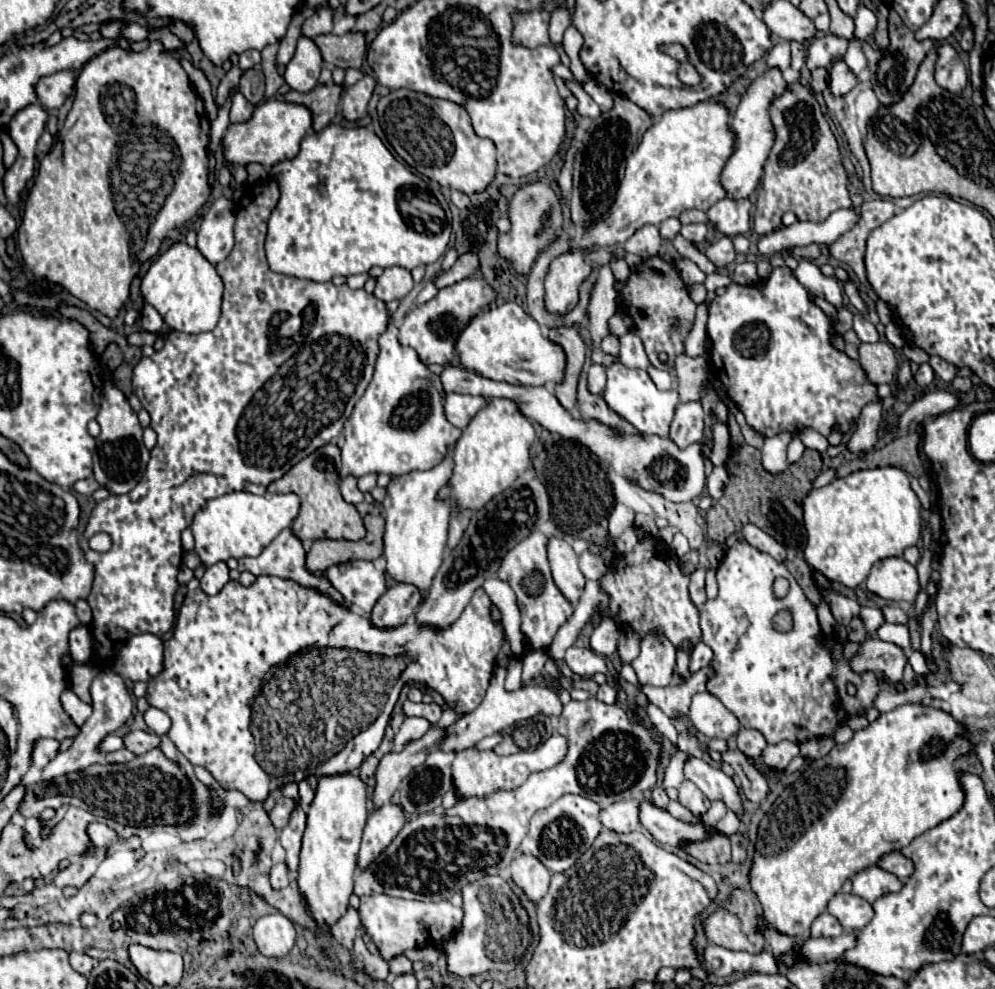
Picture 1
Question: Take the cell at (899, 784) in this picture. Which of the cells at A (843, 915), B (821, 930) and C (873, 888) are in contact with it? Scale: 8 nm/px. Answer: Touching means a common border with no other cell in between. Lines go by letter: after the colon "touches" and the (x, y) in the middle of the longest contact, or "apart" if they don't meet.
A: touches (831, 898)
B: touches (813, 921)
C: touches (862, 870)

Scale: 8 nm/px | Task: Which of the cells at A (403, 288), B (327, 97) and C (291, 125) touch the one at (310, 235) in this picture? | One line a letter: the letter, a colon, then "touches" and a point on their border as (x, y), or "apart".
A: touches (399, 266)
B: touches (322, 129)
C: touches (297, 153)

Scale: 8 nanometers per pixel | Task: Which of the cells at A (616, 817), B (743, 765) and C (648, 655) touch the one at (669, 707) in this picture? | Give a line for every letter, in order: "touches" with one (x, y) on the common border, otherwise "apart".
A: apart
B: apart
C: touches (657, 686)

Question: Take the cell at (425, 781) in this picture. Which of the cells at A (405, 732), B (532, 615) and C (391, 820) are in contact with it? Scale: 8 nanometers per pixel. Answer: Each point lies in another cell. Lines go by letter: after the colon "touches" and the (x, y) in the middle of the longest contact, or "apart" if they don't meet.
A: apart
B: apart
C: touches (402, 809)

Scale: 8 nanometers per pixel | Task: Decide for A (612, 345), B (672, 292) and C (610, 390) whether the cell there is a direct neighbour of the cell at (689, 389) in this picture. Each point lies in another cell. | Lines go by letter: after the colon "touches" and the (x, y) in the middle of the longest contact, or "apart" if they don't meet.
A: apart
B: touches (675, 359)
C: touches (678, 393)

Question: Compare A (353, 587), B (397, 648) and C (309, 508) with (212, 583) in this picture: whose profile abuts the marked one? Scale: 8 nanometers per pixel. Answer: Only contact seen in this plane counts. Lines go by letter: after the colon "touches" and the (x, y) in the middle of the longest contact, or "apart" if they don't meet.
A: apart
B: touches (214, 594)
C: apart

